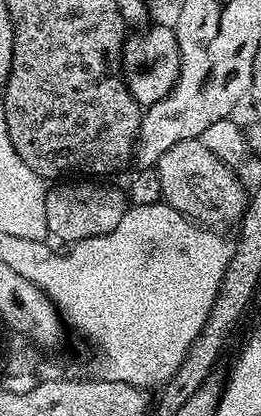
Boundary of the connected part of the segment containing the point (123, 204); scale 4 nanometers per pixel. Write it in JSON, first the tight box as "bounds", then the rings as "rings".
{"bounds":[45,179,129,245],"rings":[[[75,179],[54,184],[47,192],[45,214],[50,236],[70,245],[112,232],[129,206],[126,192],[103,181]]]}

